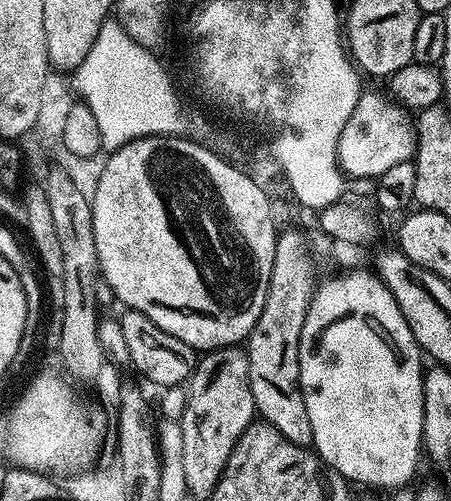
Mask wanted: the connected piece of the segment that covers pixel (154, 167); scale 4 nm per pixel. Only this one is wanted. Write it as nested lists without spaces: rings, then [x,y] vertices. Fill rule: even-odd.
[[[154,134],[150,138],[139,138],[107,155],[108,163],[100,170],[96,191],[91,191],[92,219],[94,220],[94,244],[100,261],[99,273],[109,282],[117,303],[130,310],[142,312],[162,332],[178,336],[187,346],[197,352],[221,350],[223,346],[234,346],[247,339],[255,322],[262,315],[266,304],[267,290],[270,288],[271,270],[274,268],[277,228],[270,218],[270,204],[266,192],[254,182],[238,165],[231,166],[227,157],[220,157],[215,151],[199,141],[191,142],[188,136],[165,136]]]

